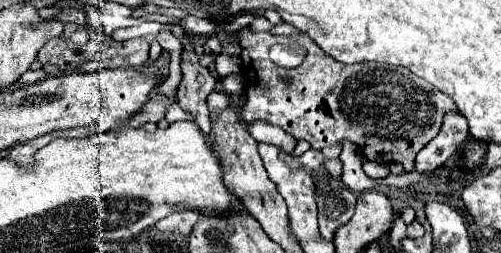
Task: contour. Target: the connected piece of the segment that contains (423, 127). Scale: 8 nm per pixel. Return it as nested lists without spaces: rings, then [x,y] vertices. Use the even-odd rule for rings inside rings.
[[[243,28],[239,44],[243,74],[249,78],[247,102],[239,112],[243,122],[265,120],[297,140],[303,138],[311,142],[315,150],[349,140],[361,148],[367,160],[385,164],[399,162],[411,172],[415,154],[439,134],[443,114],[457,110],[451,98],[443,96],[409,70],[379,66],[375,62],[343,66],[323,54],[307,34],[303,42],[295,42],[291,36],[273,36],[269,32],[249,32]],[[273,44],[301,44],[307,50],[305,62],[297,68],[273,64],[269,60],[269,48]],[[285,76],[289,82],[283,82]]]

